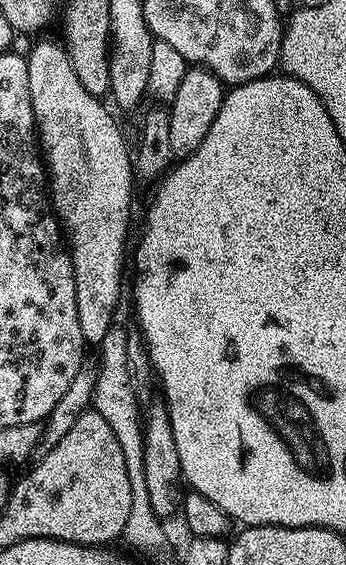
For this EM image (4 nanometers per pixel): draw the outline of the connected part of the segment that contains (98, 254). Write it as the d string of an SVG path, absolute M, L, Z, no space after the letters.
M58 39L39 40L28 52L25 52L27 61L27 73L29 74L29 98L35 115L37 129L37 144L41 149L42 159L45 161L45 172L49 177L49 199L53 205L53 211L61 225L62 235L65 237L66 247L69 249L73 274L75 275L75 289L77 290L77 322L81 322L81 334L88 345L98 346L102 339L109 334L109 328L113 325L111 315L119 304L119 282L123 278L123 246L127 242L127 226L131 222L131 178L133 179L133 156L123 141L123 132L115 125L113 117L107 113L104 101L98 96L91 96L73 74L73 68L67 58L66 49Z

